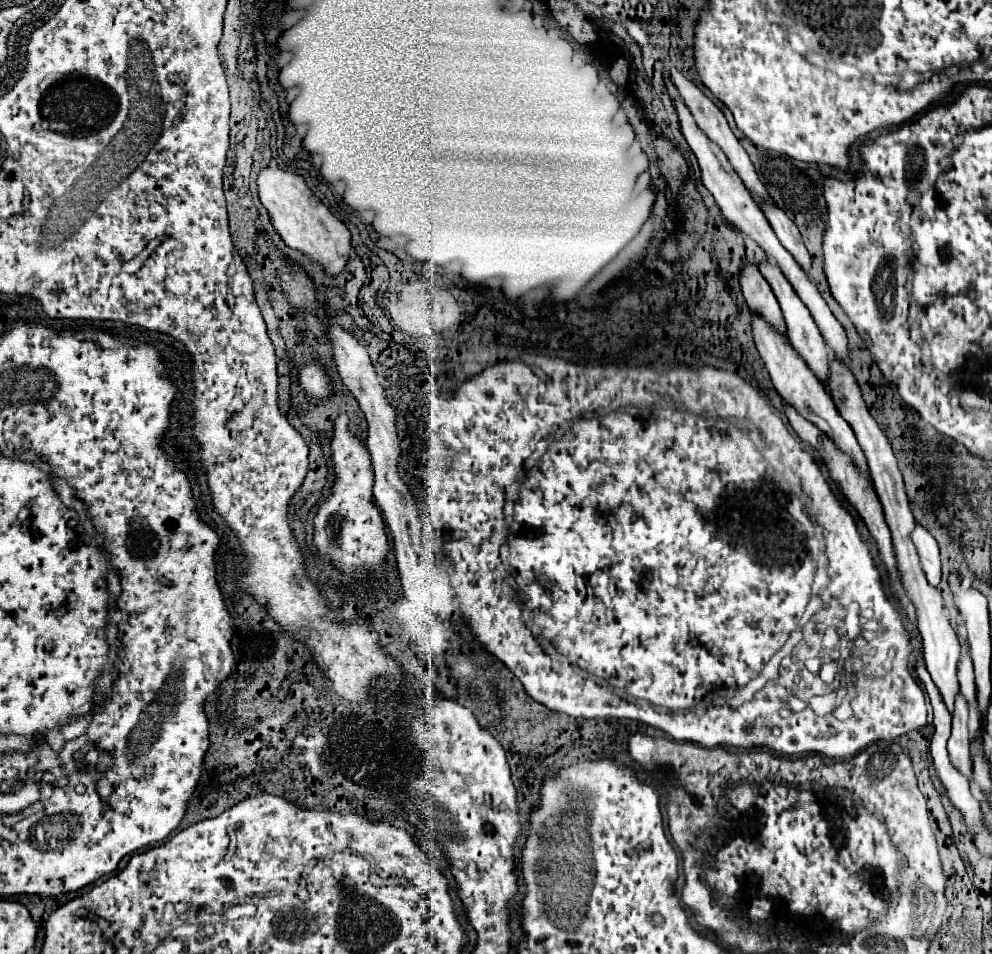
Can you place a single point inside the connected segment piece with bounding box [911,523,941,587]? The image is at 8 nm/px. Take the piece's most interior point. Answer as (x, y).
(927, 549)

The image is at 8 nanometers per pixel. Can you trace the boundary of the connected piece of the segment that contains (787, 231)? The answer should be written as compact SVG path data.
M771 207L771 211L767 211L765 217L769 219L769 225L773 227L775 235L781 239L781 245L795 257L801 269L811 269L811 255L807 253L795 223L777 207Z

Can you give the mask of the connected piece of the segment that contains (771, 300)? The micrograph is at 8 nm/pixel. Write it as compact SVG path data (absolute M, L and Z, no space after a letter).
M745 265L745 269L741 271L739 279L741 279L741 289L743 289L747 305L759 317L763 317L777 333L787 335L787 327L785 327L785 319L783 319L781 307L779 307L773 291L769 287L769 283L759 273L759 269L755 265Z

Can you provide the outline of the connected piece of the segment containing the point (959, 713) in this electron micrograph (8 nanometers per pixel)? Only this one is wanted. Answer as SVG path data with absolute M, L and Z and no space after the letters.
M957 693L953 707L953 729L947 749L955 767L959 767L963 775L971 777L971 735L967 729L967 719L969 719L969 701L961 693Z

